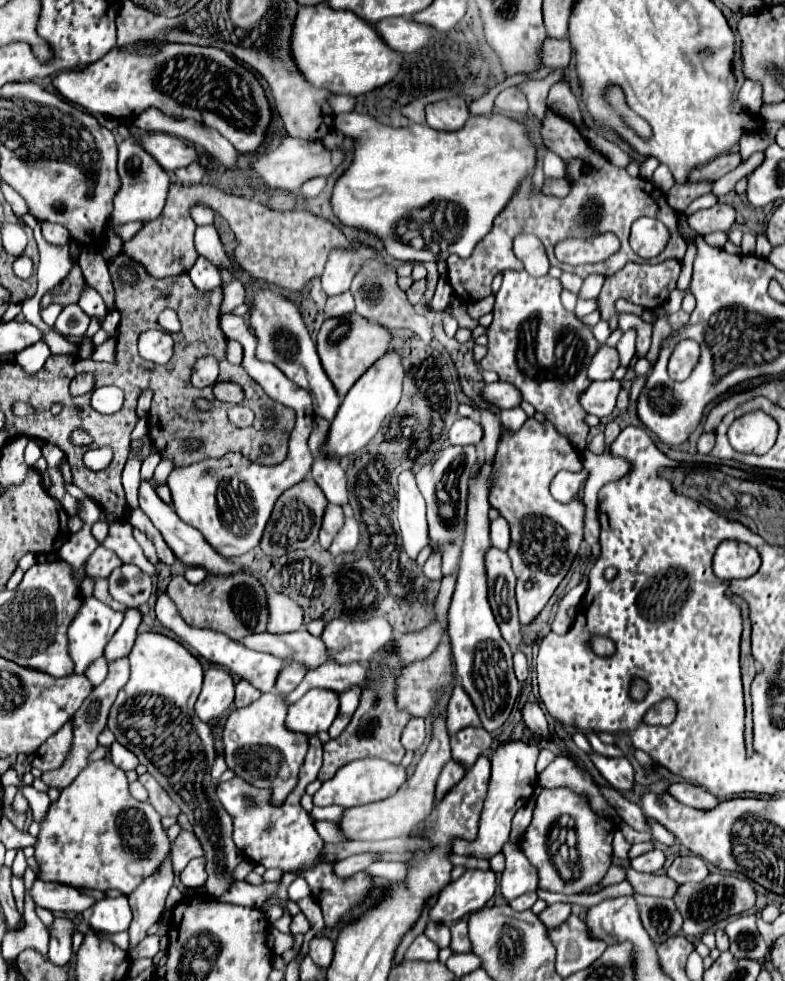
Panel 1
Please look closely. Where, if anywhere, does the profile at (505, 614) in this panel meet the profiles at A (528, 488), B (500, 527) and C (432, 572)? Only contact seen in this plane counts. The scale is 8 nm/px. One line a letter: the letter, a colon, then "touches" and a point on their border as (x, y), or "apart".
A: touches (514, 587)
B: touches (498, 547)
C: apart

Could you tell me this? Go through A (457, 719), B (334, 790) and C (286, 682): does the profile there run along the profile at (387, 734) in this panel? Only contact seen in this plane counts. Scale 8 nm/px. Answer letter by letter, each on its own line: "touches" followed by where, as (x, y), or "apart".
A: apart
B: touches (359, 759)
C: apart

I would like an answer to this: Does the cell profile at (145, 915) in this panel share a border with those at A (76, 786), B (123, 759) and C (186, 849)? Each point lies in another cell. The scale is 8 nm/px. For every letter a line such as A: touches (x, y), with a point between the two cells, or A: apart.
A: touches (149, 875)
B: apart
C: touches (172, 864)

